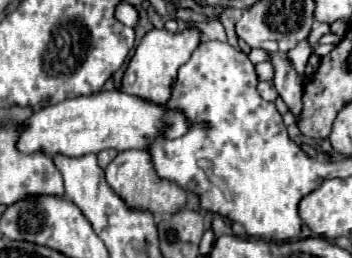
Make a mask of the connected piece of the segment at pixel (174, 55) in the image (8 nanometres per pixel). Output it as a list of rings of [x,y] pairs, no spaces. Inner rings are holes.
[[[165,28],[163,30],[149,30],[141,44],[137,46],[133,58],[129,60],[129,66],[121,78],[121,90],[131,94],[131,96],[137,96],[149,104],[163,104],[169,100],[171,96],[171,86],[177,78],[177,70],[181,64],[185,64],[193,50],[199,46],[199,30],[191,28],[191,30],[183,30],[183,32],[167,32]]]

